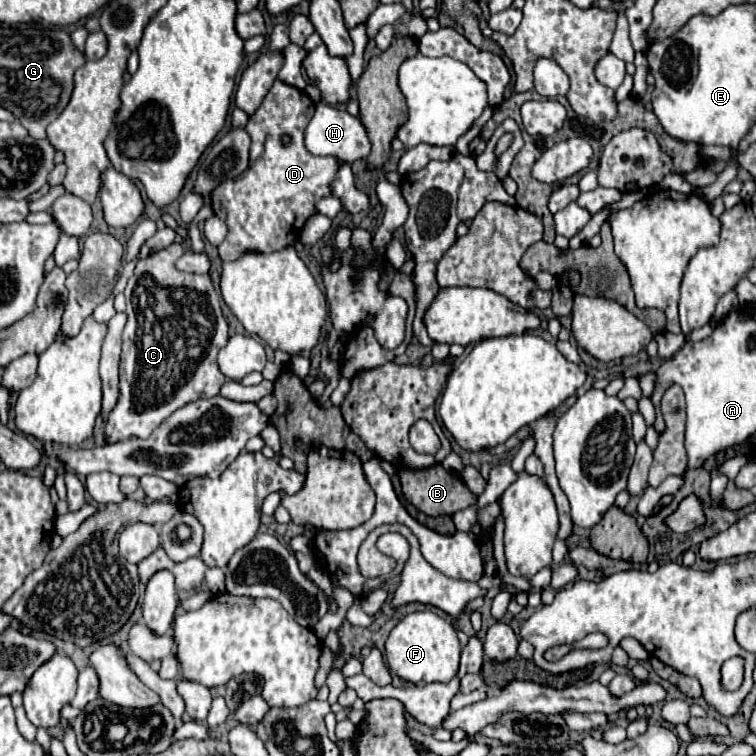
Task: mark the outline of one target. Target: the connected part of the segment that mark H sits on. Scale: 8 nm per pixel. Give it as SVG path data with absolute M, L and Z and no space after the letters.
M323 101L317 103L315 115L313 115L311 123L307 125L305 145L313 155L331 155L341 163L353 163L359 159L367 159L367 155L371 151L371 141L367 137L363 123L357 117L351 117L345 109L331 107Z

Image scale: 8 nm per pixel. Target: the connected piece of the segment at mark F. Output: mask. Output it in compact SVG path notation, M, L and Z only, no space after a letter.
M431 611L405 615L391 629L385 643L385 655L391 673L415 685L427 685L433 681L443 681L443 683L451 681L457 675L459 653L461 653L461 645L453 625Z

